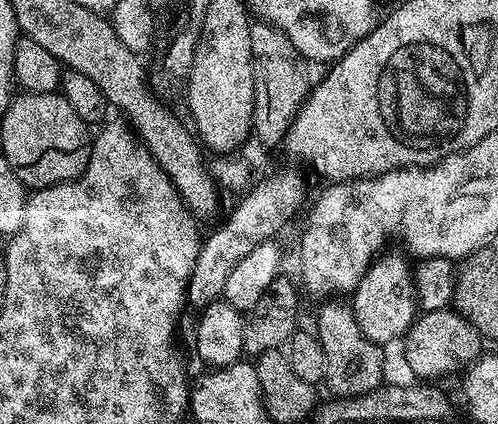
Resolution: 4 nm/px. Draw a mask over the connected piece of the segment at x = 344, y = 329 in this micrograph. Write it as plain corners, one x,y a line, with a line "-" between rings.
330,301
326,308
318,315
318,329
316,336
324,349
326,362
325,386
330,386
329,394
340,399
352,399
358,395
368,393
372,389
381,387
384,382
382,376
382,351
379,344
374,343
356,325
356,317
349,306
341,307
341,302

